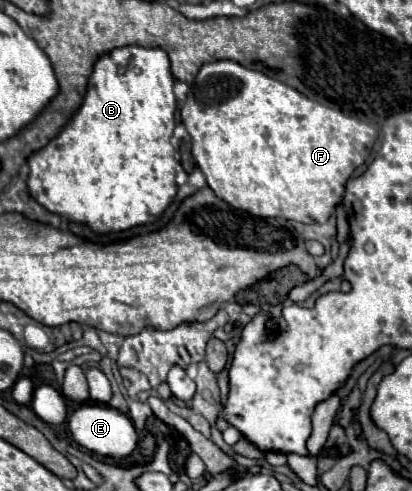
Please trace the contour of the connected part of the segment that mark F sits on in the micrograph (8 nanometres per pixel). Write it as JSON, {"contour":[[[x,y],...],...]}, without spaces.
{"contour":[[[216,60],[216,62],[210,62],[210,64],[204,64],[200,68],[200,72],[196,74],[196,80],[188,92],[188,98],[186,98],[186,104],[182,106],[180,110],[180,116],[182,116],[182,122],[192,138],[192,156],[198,164],[198,168],[204,172],[206,180],[208,180],[208,186],[216,192],[216,196],[228,204],[232,204],[232,208],[236,210],[244,210],[244,212],[250,212],[254,216],[260,216],[260,218],[274,218],[274,216],[280,216],[280,218],[286,220],[294,220],[296,222],[306,222],[308,218],[312,218],[314,222],[318,224],[324,224],[332,210],[336,208],[336,204],[342,202],[342,196],[344,196],[344,184],[346,180],[352,176],[352,172],[362,166],[366,162],[366,158],[370,156],[370,150],[376,142],[376,128],[358,120],[358,118],[352,118],[352,116],[344,116],[340,110],[332,110],[328,106],[322,106],[320,102],[314,102],[314,100],[308,100],[304,94],[300,94],[298,90],[274,80],[274,78],[268,78],[266,74],[262,72],[256,72],[256,70],[248,70],[244,68],[242,64],[234,62],[234,60]]]}

